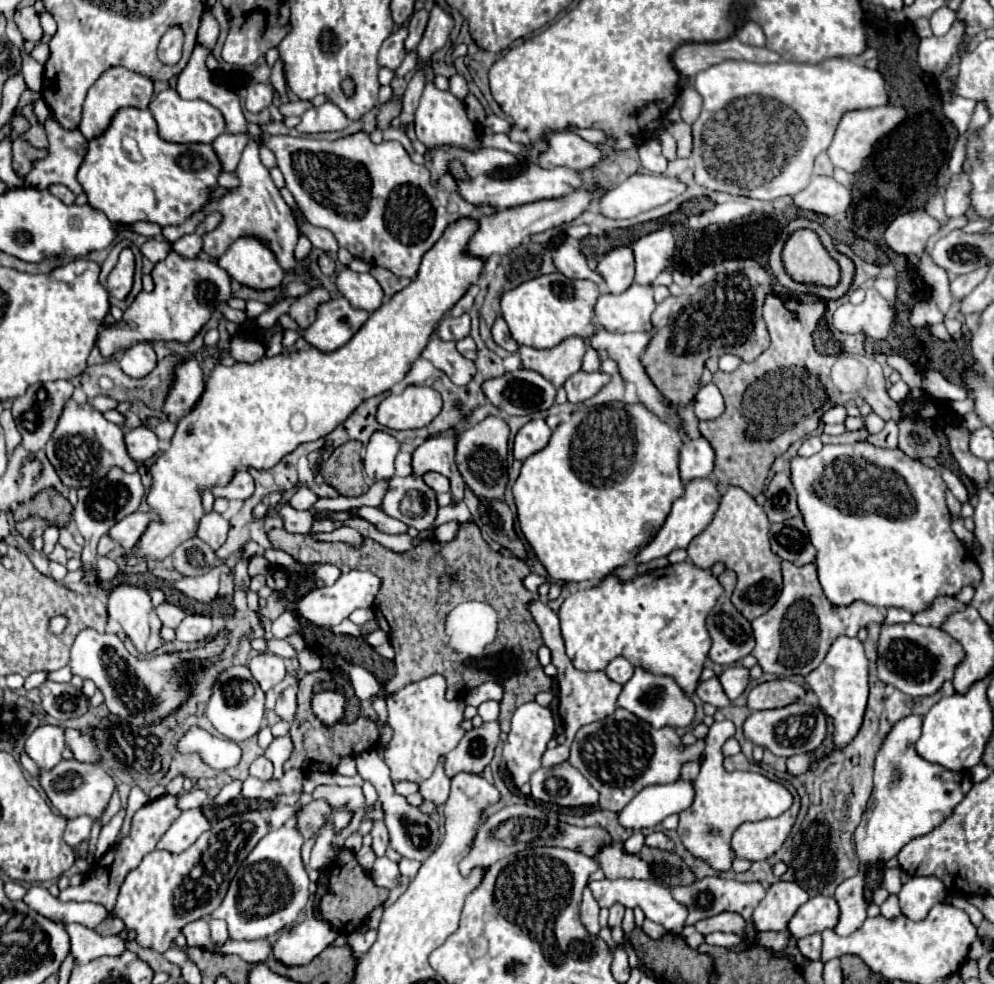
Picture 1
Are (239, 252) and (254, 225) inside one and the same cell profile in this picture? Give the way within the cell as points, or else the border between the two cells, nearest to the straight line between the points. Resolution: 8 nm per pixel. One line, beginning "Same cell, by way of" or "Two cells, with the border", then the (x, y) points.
Two cells, with the border (216, 261), (226, 254), (226, 251), (228, 251), (236, 239), (240, 239), (240, 237), (255, 237), (274, 253), (278, 265), (280, 265), (284, 272)

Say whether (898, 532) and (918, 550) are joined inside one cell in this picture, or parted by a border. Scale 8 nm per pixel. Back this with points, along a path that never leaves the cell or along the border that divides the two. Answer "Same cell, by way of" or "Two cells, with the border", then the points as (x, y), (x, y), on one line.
Same cell, by way of (915, 533)

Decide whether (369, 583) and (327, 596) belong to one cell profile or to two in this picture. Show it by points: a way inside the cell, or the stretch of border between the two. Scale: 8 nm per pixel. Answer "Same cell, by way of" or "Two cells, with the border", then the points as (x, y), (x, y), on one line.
Same cell, by way of (327, 595)

